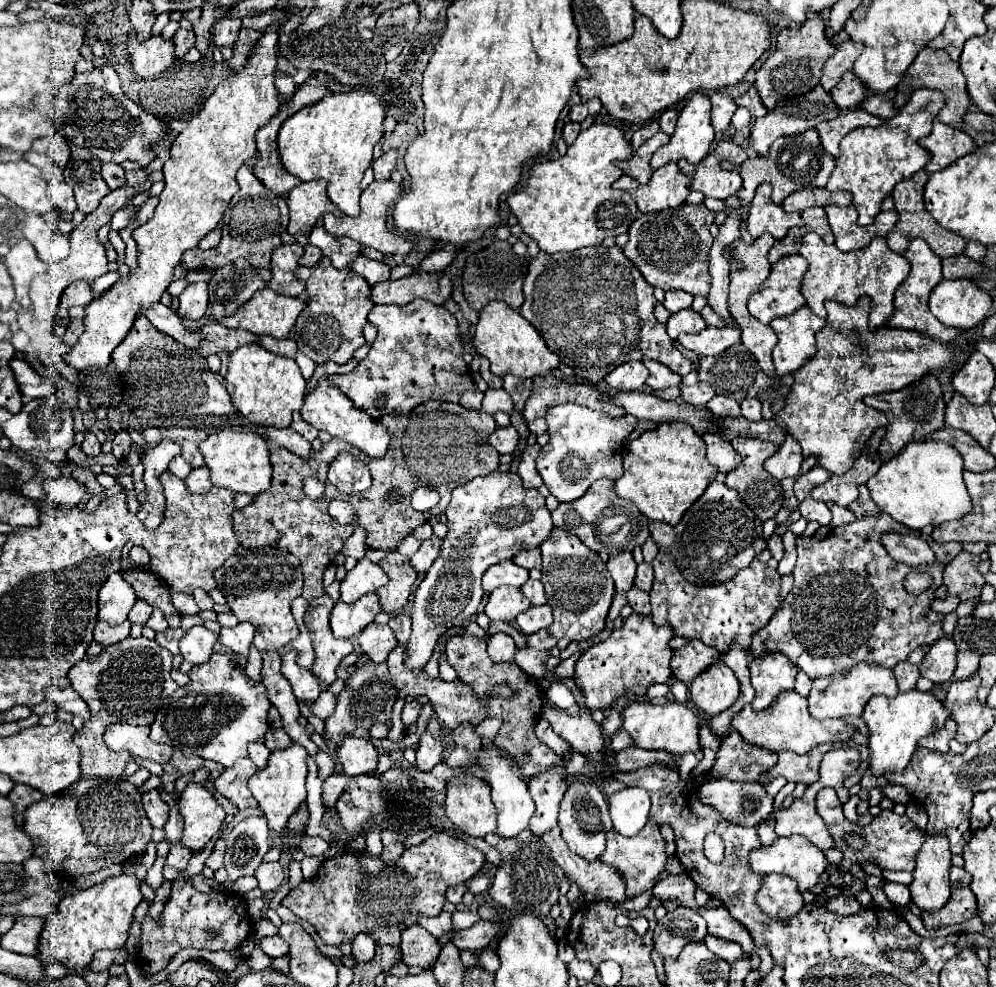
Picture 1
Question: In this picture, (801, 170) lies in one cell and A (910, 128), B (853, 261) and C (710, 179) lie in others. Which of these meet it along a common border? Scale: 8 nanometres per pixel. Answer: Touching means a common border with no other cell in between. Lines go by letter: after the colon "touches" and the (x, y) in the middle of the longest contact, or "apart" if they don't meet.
A: touches (831, 172)
B: apart
C: touches (742, 180)

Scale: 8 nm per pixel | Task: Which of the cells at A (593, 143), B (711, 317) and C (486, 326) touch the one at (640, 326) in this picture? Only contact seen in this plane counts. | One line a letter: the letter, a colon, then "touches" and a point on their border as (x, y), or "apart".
A: touches (568, 251)
B: apart
C: touches (540, 335)

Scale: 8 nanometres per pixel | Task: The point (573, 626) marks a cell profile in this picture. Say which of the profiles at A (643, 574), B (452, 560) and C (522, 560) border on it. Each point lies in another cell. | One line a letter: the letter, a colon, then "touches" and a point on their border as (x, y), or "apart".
A: apart
B: touches (547, 537)
C: touches (540, 557)

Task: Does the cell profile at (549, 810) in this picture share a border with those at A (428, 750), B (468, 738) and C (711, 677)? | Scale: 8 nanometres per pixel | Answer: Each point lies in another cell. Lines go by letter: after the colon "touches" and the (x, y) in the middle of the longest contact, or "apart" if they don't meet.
A: apart
B: apart
C: apart

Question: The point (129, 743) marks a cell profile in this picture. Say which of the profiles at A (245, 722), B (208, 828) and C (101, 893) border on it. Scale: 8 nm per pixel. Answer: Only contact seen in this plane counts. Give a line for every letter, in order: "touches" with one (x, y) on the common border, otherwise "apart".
A: touches (156, 741)
B: apart
C: apart

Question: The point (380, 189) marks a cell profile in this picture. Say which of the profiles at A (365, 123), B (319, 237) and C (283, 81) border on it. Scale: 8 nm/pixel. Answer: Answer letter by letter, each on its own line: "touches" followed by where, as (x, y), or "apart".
A: touches (360, 208)
B: touches (328, 231)
C: apart

